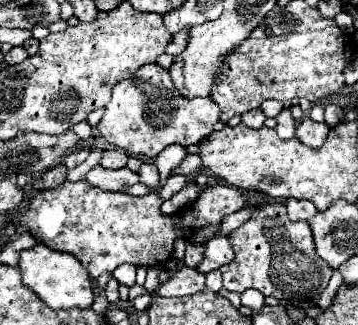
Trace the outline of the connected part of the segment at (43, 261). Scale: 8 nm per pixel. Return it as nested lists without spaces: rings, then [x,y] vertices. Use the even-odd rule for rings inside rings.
[[[36,244],[34,248],[22,250],[18,258],[22,270],[22,280],[30,286],[46,306],[50,308],[90,308],[94,292],[90,286],[88,270],[68,252],[50,250],[46,244]]]

